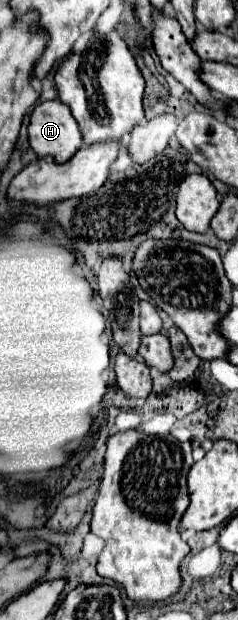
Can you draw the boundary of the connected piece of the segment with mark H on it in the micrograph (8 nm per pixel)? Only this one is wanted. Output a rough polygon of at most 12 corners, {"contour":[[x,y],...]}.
{"contour":[[38,103],[28,141],[38,157],[68,161],[82,133],[68,105]]}

